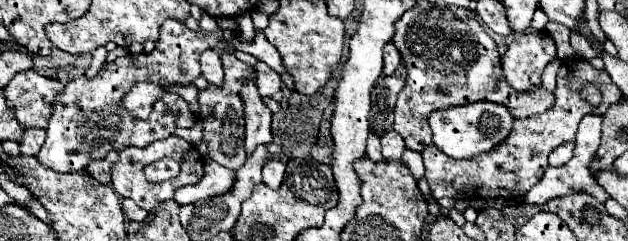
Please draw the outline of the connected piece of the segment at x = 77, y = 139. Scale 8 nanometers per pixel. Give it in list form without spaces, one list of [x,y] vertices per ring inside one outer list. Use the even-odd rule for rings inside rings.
[[[166,20],[160,28],[160,40],[154,52],[128,54],[110,64],[104,64],[94,78],[74,78],[64,86],[64,94],[52,104],[52,118],[48,122],[48,136],[38,152],[38,162],[56,172],[80,172],[88,162],[106,158],[110,150],[122,150],[126,146],[148,146],[154,140],[162,140],[174,134],[174,118],[164,102],[156,102],[152,114],[146,120],[126,116],[120,104],[122,96],[140,80],[154,84],[192,84],[200,76],[200,54],[208,48],[224,46],[216,34],[192,32],[178,20]]]

